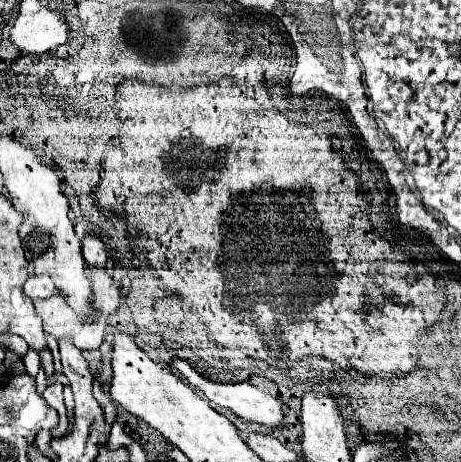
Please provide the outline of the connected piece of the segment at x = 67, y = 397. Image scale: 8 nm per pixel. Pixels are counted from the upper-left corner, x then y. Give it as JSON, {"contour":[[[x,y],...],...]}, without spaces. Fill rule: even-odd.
{"contour":[[[64,386],[63,396],[64,396],[64,401],[67,408],[67,415],[69,420],[68,428],[66,431],[66,434],[68,434],[71,432],[73,427],[74,396],[71,389],[67,386]]]}

